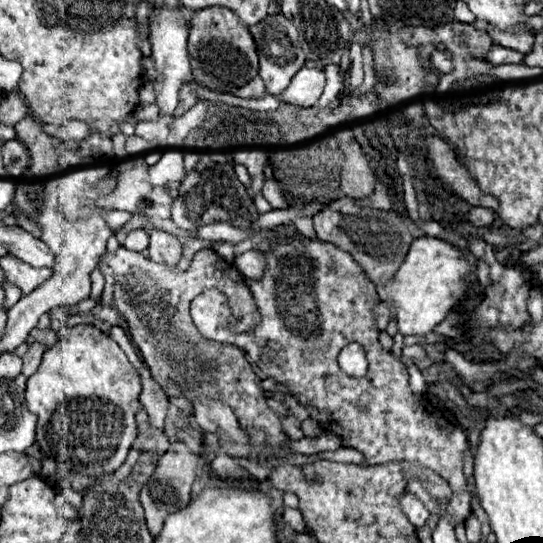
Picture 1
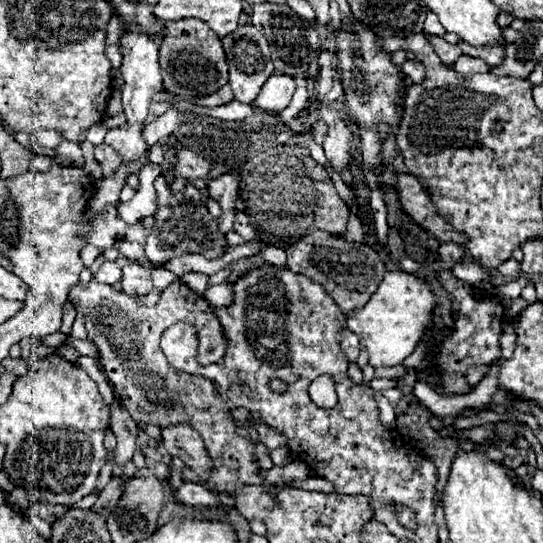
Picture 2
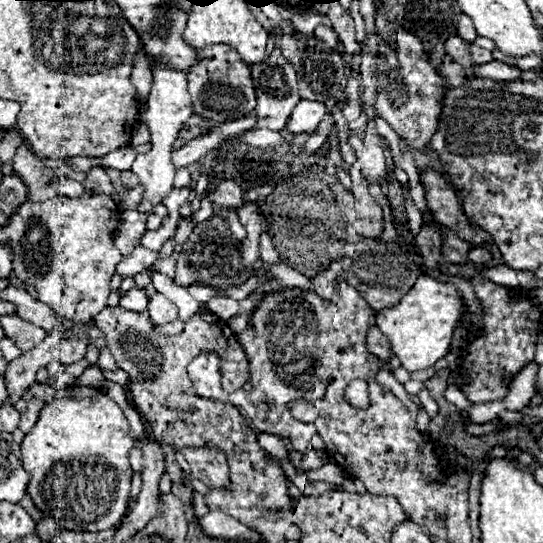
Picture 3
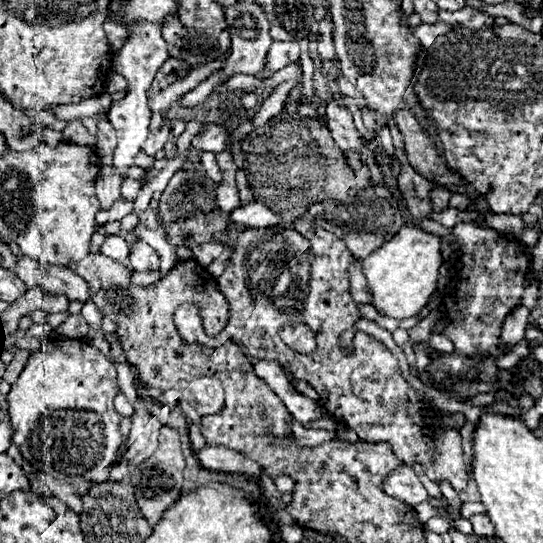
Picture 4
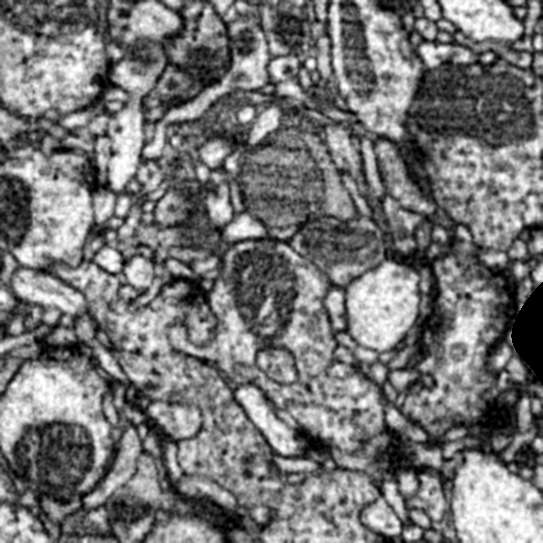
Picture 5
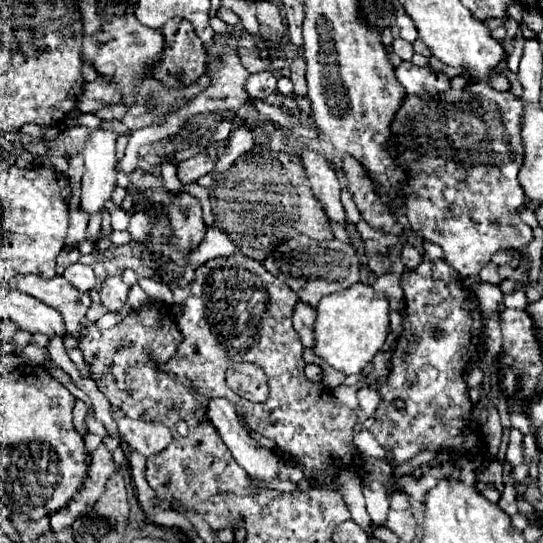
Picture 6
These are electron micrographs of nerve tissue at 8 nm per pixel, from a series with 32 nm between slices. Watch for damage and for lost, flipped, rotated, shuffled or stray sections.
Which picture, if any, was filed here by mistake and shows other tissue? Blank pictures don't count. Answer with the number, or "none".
none

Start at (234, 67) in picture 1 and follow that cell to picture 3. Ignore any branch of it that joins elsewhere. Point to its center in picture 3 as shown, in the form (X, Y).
(222, 88)

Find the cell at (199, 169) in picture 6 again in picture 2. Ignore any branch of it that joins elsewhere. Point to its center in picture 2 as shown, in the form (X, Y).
(191, 166)

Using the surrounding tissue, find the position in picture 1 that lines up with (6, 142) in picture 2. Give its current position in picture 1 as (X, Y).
(37, 133)

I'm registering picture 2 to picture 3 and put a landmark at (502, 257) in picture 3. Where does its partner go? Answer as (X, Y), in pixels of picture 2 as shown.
(468, 253)

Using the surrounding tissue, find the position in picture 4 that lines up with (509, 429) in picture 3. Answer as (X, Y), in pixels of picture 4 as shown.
(498, 374)

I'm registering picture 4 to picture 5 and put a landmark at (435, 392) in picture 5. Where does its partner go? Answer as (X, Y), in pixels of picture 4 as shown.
(456, 358)

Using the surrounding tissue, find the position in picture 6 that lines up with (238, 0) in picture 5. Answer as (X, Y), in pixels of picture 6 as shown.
(214, 19)

